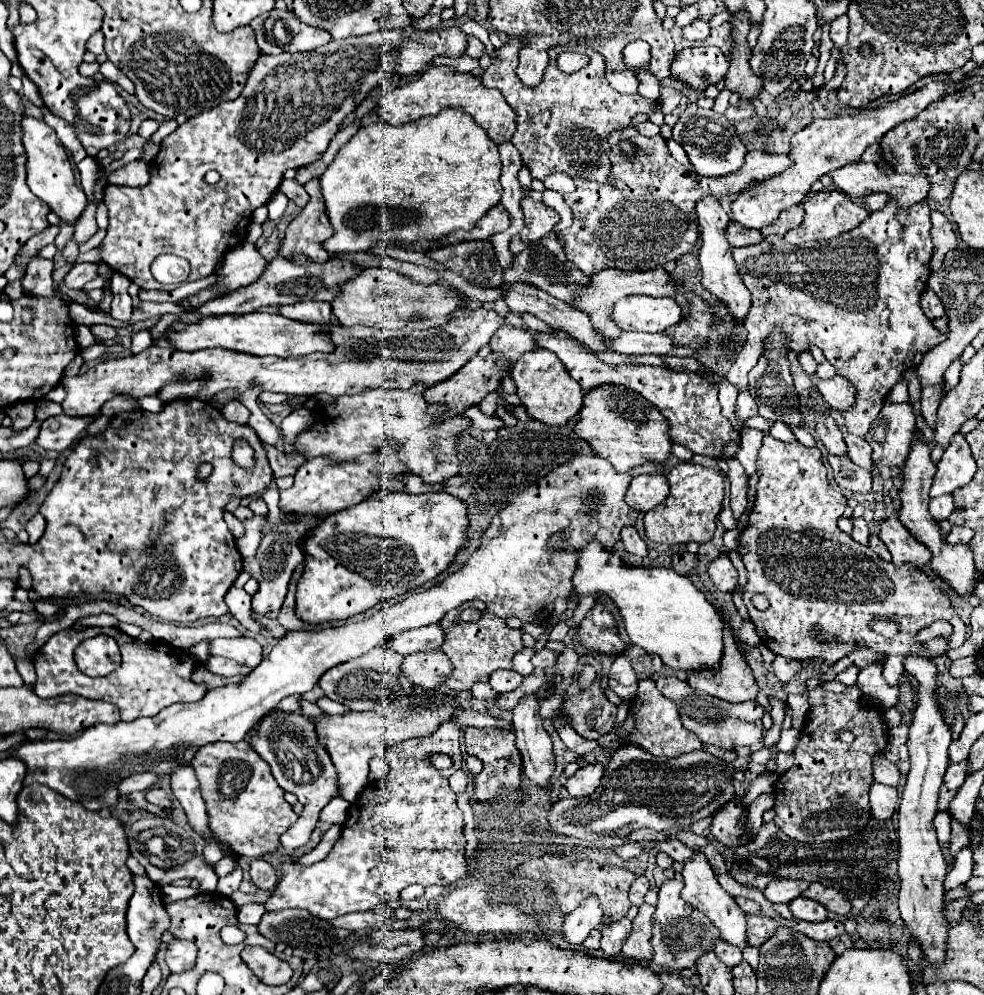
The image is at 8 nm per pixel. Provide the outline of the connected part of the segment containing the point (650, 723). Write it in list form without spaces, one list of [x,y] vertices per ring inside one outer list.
[[[641,680],[639,688],[637,688],[637,696],[631,700],[631,710],[625,718],[625,722],[617,728],[613,728],[609,734],[597,738],[601,750],[612,754],[615,750],[619,750],[621,746],[641,746],[643,750],[647,750],[653,756],[661,756],[661,758],[675,758],[681,756],[685,752],[693,752],[701,748],[701,740],[683,730],[681,718],[677,714],[677,708],[673,706],[673,702],[669,702],[669,698],[665,698],[657,688],[653,680]]]

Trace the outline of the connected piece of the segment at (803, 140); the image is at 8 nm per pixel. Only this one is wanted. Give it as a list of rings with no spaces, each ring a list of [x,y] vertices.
[[[929,82],[927,86],[919,88],[913,94],[905,94],[899,96],[893,102],[887,102],[881,108],[867,108],[861,110],[859,114],[843,114],[837,118],[827,118],[827,120],[815,120],[813,124],[809,124],[805,130],[797,132],[791,138],[791,160],[795,162],[791,168],[787,168],[783,174],[773,176],[765,182],[755,184],[755,188],[745,190],[737,196],[737,200],[731,204],[733,214],[735,214],[735,222],[747,226],[747,228],[763,228],[769,226],[777,220],[777,216],[781,214],[781,210],[787,210],[795,204],[801,204],[805,200],[805,196],[809,194],[811,186],[815,180],[819,180],[823,174],[833,172],[841,166],[847,166],[849,162],[859,162],[861,154],[871,146],[871,144],[879,144],[881,138],[897,124],[915,118],[919,112],[925,110],[925,106],[929,106],[931,102],[943,98],[945,88],[951,82]]]

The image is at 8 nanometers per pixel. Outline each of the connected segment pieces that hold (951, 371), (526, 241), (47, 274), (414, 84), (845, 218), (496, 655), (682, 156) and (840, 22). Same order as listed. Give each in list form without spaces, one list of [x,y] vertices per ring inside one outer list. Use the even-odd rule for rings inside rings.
[[[957,358],[957,360],[953,360],[953,364],[947,368],[947,372],[945,372],[945,382],[947,382],[945,386],[947,386],[947,390],[945,390],[945,392],[949,392],[953,386],[957,386],[961,366],[963,366],[963,362],[961,362],[961,358]]]
[[[527,194],[521,200],[521,210],[525,214],[525,228],[511,238],[511,252],[519,254],[521,250],[527,250],[533,242],[543,238],[553,230],[553,226],[559,222],[559,214],[545,206],[543,202],[531,200]]]
[[[35,254],[27,266],[27,274],[21,280],[23,288],[29,294],[41,294],[41,296],[57,296],[53,292],[53,280],[51,280],[51,272],[53,272],[53,260],[45,260],[39,254]]]
[[[447,66],[429,68],[423,74],[417,74],[403,88],[395,88],[393,92],[383,94],[378,99],[375,111],[381,120],[389,122],[389,124],[407,124],[407,122],[413,122],[413,120],[423,118],[423,116],[435,116],[443,108],[459,108],[459,110],[467,112],[469,116],[473,116],[473,120],[481,128],[487,130],[489,138],[495,144],[509,142],[513,132],[515,132],[515,112],[505,102],[505,98],[499,90],[485,88],[479,82],[479,78],[475,78],[471,74],[457,72],[457,70],[447,68]]]
[[[821,190],[817,192],[815,196],[811,196],[807,202],[805,202],[805,218],[803,222],[789,230],[783,238],[793,244],[793,246],[803,246],[805,242],[811,242],[811,240],[829,240],[829,238],[835,238],[843,232],[849,232],[853,230],[855,226],[859,226],[871,212],[865,210],[863,206],[851,202],[851,198],[847,194],[841,194],[841,190]]]
[[[473,600],[463,604],[457,610],[451,610],[441,618],[439,626],[445,630],[445,642],[441,650],[449,656],[453,664],[453,674],[445,682],[447,688],[451,690],[469,690],[477,682],[489,682],[489,674],[497,668],[513,668],[513,656],[523,650],[523,640],[521,640],[521,630],[509,628],[505,620],[495,616],[493,612],[487,610],[487,606],[481,600]],[[463,608],[477,608],[481,612],[481,618],[477,622],[469,624],[453,624],[455,616]]]
[[[667,140],[667,146],[669,146],[669,150],[671,150],[671,156],[673,156],[679,164],[689,164],[689,158],[687,158],[685,150],[683,150],[675,140]]]
[[[841,16],[835,22],[831,22],[831,40],[835,42],[837,48],[843,48],[847,44],[847,26],[849,26],[847,16]]]

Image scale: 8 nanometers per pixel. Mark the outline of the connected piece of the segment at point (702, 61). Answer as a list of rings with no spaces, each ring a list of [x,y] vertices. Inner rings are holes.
[[[715,46],[683,48],[675,54],[671,78],[685,82],[693,90],[705,90],[711,84],[719,84],[727,68],[727,58]]]

